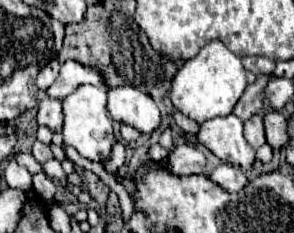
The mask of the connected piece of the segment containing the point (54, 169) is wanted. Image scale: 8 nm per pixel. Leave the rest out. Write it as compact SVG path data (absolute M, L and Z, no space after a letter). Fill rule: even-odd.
M55 158L48 160L43 165L43 171L52 177L57 178L64 188L67 188L67 175L62 169L61 163Z

